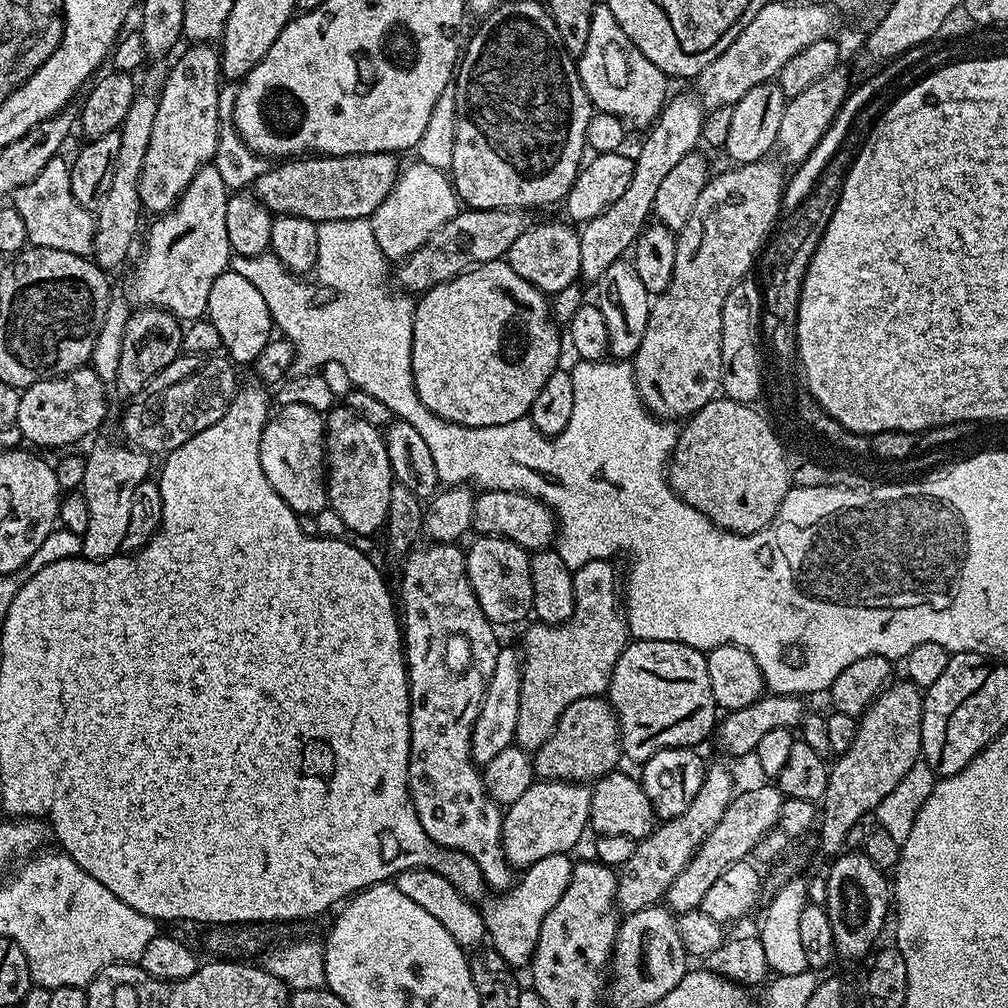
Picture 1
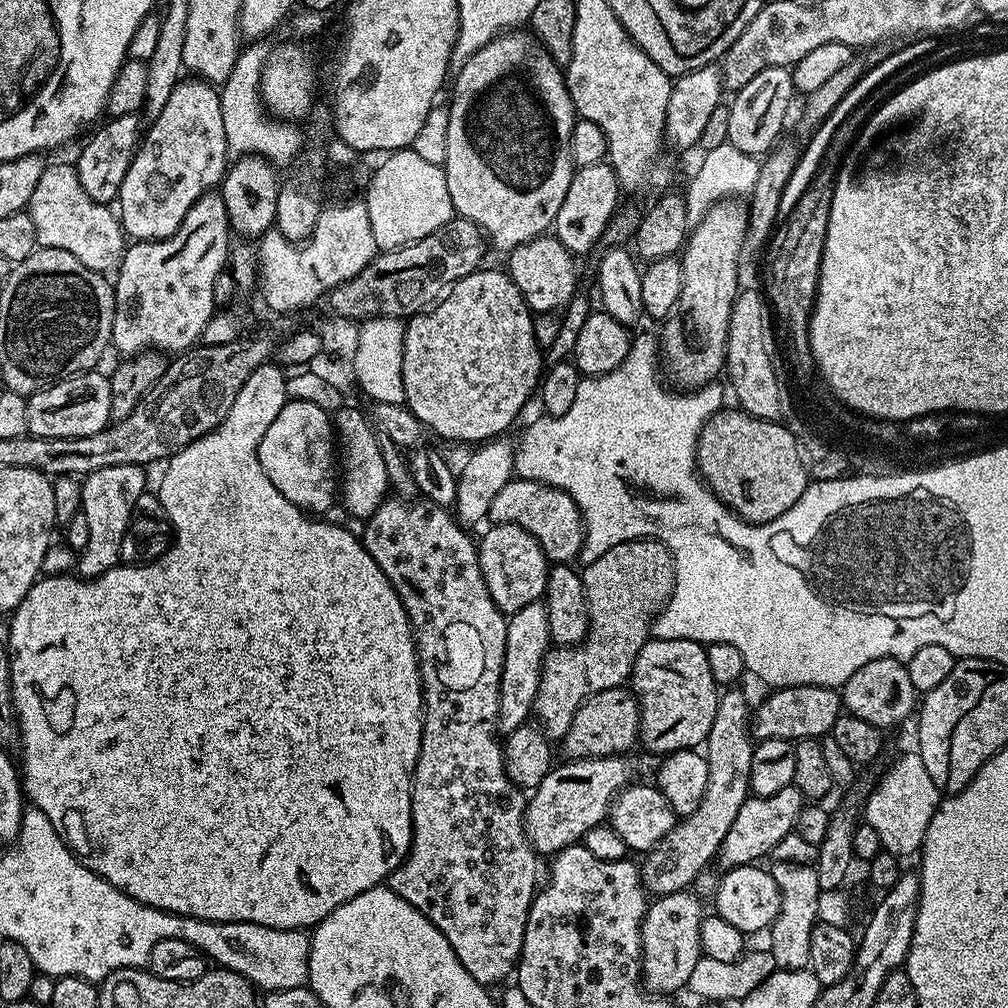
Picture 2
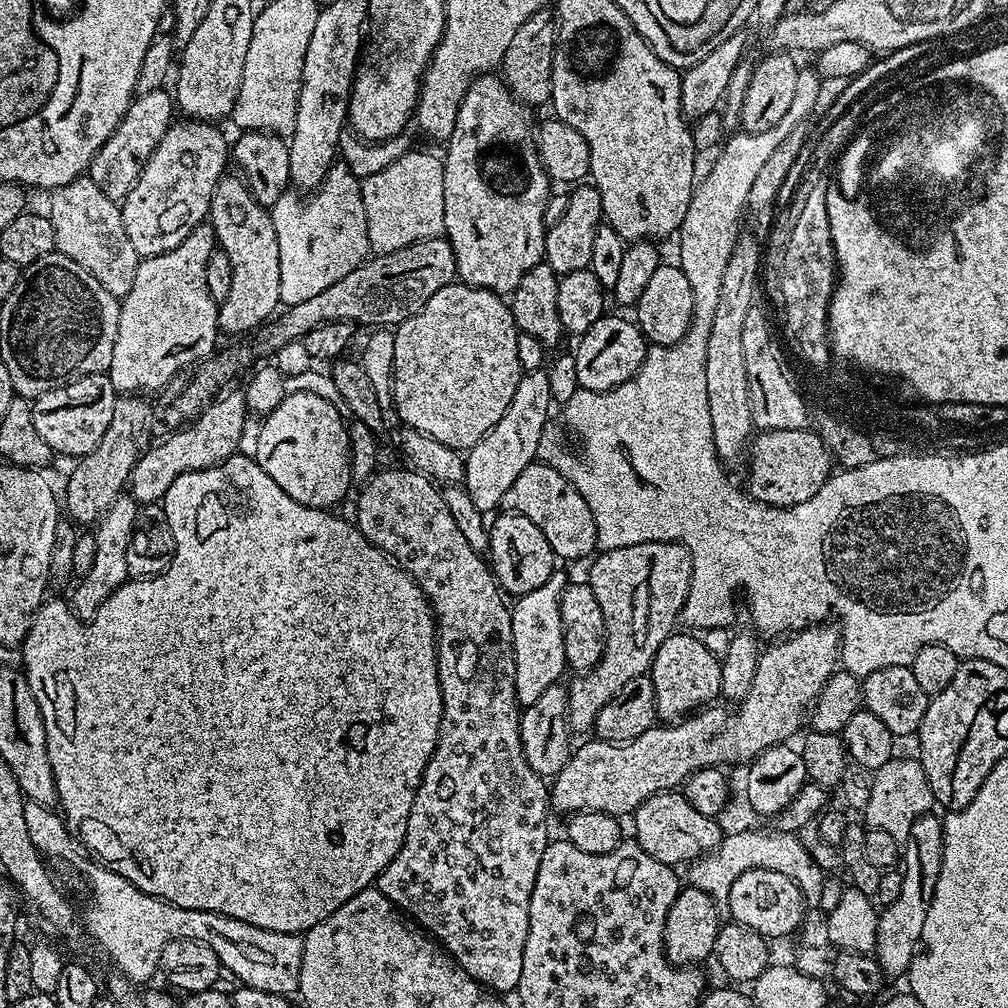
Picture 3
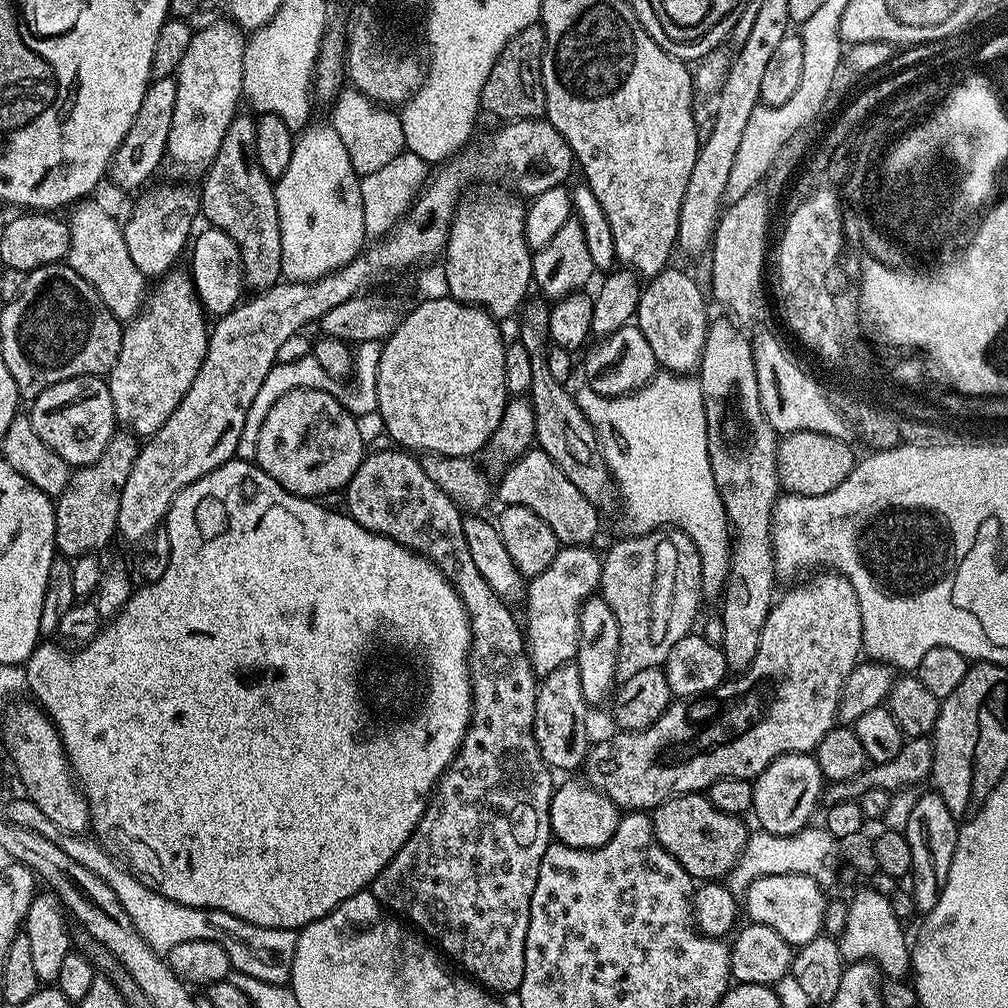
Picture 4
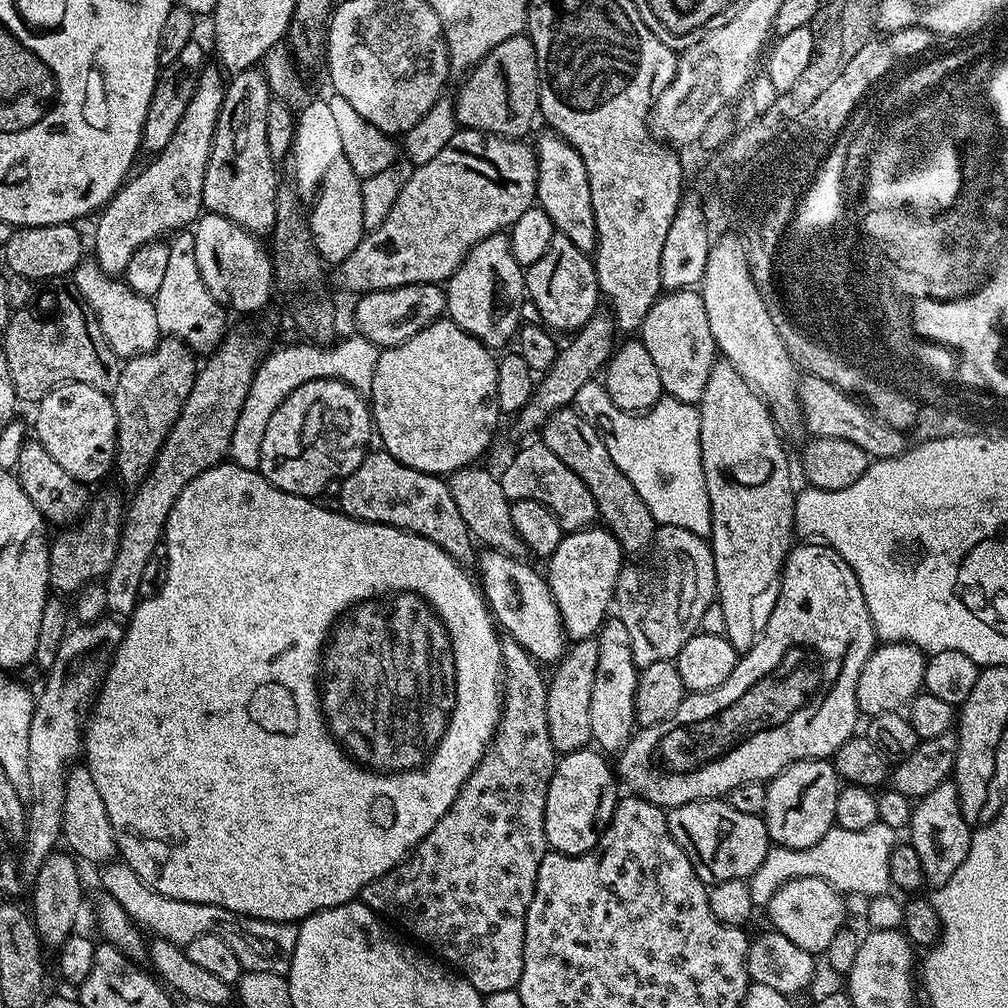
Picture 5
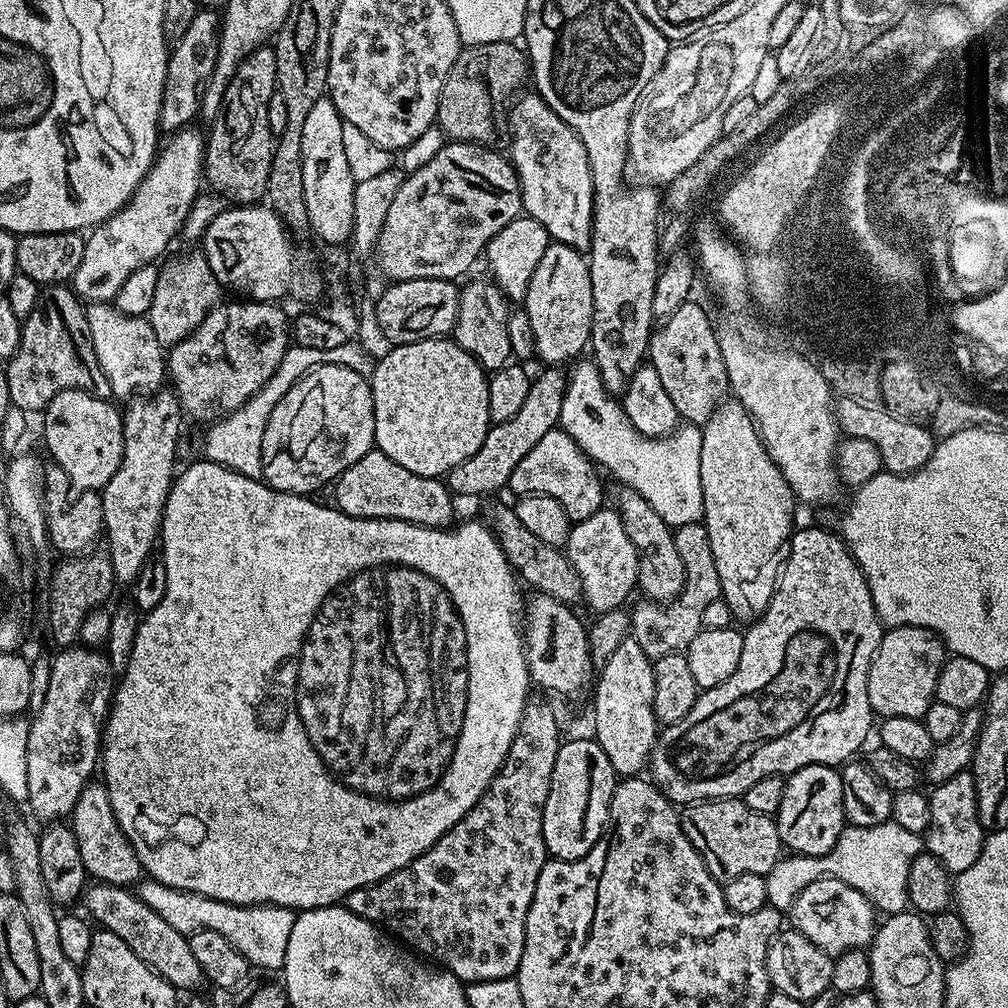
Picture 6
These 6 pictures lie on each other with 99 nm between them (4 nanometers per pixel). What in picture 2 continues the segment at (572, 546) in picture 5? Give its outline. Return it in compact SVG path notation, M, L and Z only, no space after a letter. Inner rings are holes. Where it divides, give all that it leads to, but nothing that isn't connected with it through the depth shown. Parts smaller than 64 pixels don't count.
M543 603L522 606L522 610L507 617L506 654L502 662L500 679L500 697L498 698L498 718L496 723L501 733L518 730L518 726L529 723L536 707L536 695L540 685L540 675L544 657L550 651L550 622L546 618Z

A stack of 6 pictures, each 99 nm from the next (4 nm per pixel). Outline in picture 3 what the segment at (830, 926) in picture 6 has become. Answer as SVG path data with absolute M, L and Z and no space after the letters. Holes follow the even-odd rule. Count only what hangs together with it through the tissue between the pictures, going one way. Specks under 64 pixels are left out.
M752 868L746 870L733 882L730 888L726 912L731 919L742 926L750 926L758 934L765 938L772 936L788 936L804 918L806 905L804 896L798 890L798 886L786 874L775 873L774 870L764 868Z

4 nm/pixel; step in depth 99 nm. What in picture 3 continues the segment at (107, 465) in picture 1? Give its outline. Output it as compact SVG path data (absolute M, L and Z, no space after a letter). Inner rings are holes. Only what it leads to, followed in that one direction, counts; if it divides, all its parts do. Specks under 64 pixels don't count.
M121 494L119 498L100 515L94 525L96 549L94 550L94 566L79 581L80 585L70 595L70 607L81 620L87 622L97 612L102 604L115 590L129 579L126 566L126 550L130 546L132 531L136 525L138 505L131 495Z

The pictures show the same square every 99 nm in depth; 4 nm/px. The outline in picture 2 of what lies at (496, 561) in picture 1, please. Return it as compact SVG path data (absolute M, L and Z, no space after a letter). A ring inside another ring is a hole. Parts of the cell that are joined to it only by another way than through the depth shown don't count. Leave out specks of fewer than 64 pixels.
M492 524L489 529L484 537L479 537L478 551L482 578L490 590L490 596L505 614L537 603L546 590L550 567L548 555L542 550L538 538L517 524Z

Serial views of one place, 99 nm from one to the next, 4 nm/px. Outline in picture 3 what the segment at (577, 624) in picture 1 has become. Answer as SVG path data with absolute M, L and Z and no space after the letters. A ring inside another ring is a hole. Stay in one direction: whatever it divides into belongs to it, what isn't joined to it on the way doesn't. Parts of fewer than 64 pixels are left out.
M666 540L610 548L601 551L591 564L586 582L594 590L598 606L602 606L604 653L589 672L577 675L576 681L567 685L566 723L573 733L584 732L587 728L589 731L595 725L598 710L609 704L626 682L651 669L658 646L662 646L670 634L668 616L683 613L692 577L688 550Z

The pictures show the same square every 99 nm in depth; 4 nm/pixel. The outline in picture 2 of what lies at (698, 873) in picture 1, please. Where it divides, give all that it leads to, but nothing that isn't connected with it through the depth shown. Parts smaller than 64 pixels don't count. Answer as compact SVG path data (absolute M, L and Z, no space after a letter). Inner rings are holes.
M796 785L783 787L774 795L766 796L750 796L746 802L742 804L738 815L734 818L734 823L730 826L730 831L723 839L723 844L718 853L718 862L721 863L723 869L736 868L738 865L746 865L759 861L758 858L768 856L772 848L778 844L786 836L795 829L798 814L806 803L806 797L801 794Z

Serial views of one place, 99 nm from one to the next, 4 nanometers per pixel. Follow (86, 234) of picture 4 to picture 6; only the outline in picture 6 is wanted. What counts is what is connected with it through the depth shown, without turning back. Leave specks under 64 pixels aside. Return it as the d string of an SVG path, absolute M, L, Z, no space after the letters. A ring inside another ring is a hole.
M112 302L88 304L84 313L90 326L90 338L94 342L94 354L98 354L98 366L102 366L102 374L106 374L110 382L112 396L117 401L127 401L129 398L143 398L161 391L163 384L160 383L165 383L166 380L166 348L158 342L151 322L143 316L122 314Z

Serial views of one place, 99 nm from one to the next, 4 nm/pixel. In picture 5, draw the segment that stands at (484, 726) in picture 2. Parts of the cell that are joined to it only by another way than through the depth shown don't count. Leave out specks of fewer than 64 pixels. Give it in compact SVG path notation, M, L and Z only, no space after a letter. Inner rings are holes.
M369 451L355 470L344 477L338 508L355 520L389 524L418 534L446 550L446 554L458 561L468 562L472 556L474 537L468 531L466 522L462 522L462 514L458 514L458 506L454 506L447 483L439 475L414 470L398 462L398 458L389 452ZM507 638L500 641L500 653L504 659L504 667L502 669L502 707L500 710L500 723L496 726L496 734L492 737L492 743L488 745L488 749L485 750L483 758L478 762L478 766L470 774L470 778L466 778L458 798L454 798L450 810L446 810L446 814L436 823L434 830L430 830L430 834L426 834L426 838L422 838L422 842L412 849L407 858L401 860L396 867L391 868L386 875L375 880L373 884L367 884L359 894L359 899L366 907L372 909L373 912L383 914L389 921L391 921L390 919L397 920L406 931L413 932L421 940L421 942L419 941L421 945L429 944L433 948L431 951L441 961L451 965L464 979L469 980L481 994L516 988L522 978L526 914L528 913L530 902L534 898L538 866L542 862L546 851L546 841L544 839L546 794L548 793L550 778L554 774L558 759L556 747L550 742L550 730L546 722L546 694L548 693L548 686L545 673L544 676L540 673L542 671L541 665L533 660L526 650L522 650L522 646L518 646L518 642Z

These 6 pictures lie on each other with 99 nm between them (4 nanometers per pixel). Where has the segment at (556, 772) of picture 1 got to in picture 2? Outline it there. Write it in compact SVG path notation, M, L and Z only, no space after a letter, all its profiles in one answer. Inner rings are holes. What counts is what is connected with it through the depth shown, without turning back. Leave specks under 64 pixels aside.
M627 687L607 688L598 694L588 696L574 714L570 730L566 730L562 741L565 757L586 756L623 757L632 747L637 747L640 739L640 703L635 692Z

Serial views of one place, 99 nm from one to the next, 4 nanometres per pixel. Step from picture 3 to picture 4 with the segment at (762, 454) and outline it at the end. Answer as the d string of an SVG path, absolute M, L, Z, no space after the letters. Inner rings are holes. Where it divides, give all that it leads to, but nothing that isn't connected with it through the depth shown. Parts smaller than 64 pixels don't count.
M793 432L785 435L776 445L776 469L780 487L794 496L826 494L845 480L858 463L848 440L830 438L817 432Z

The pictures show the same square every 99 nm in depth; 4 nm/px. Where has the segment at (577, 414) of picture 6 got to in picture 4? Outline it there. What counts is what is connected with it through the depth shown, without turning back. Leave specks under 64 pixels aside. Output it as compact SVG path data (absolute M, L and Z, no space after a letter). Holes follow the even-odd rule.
M660 370L646 387L630 396L603 396L587 386L575 389L574 395L582 414L586 414L594 426L604 449L606 466L612 472L622 508L624 504L624 516L628 519L627 531L643 534L671 526L686 533L694 542L702 562L703 595L719 597L728 578L730 525L716 489L714 474L710 470L706 406L702 402L699 379L688 374Z

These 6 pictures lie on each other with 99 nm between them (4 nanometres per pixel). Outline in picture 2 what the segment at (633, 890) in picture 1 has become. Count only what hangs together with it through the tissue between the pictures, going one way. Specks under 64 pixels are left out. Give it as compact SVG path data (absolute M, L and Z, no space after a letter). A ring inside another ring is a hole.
M728 686L719 693L716 701L716 717L714 726L710 726L710 734L706 741L706 755L710 778L706 784L706 794L702 796L702 802L698 804L698 810L694 814L677 819L670 834L662 838L662 842L651 852L643 857L640 877L644 880L645 889L653 897L674 894L691 889L697 883L700 876L705 875L708 863L717 859L723 839L730 831L734 818L742 804L750 797L750 762L752 761L753 737L750 735L750 704L748 708L748 696L740 689L740 686Z

